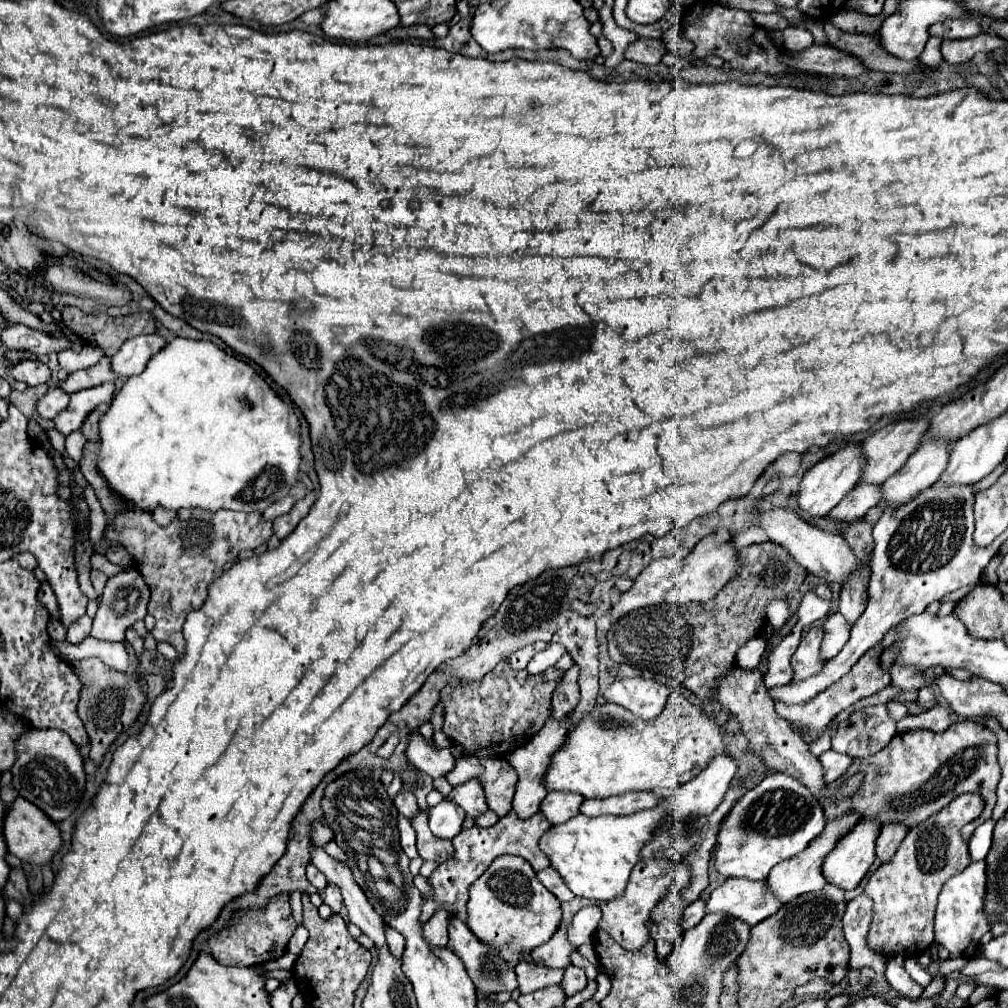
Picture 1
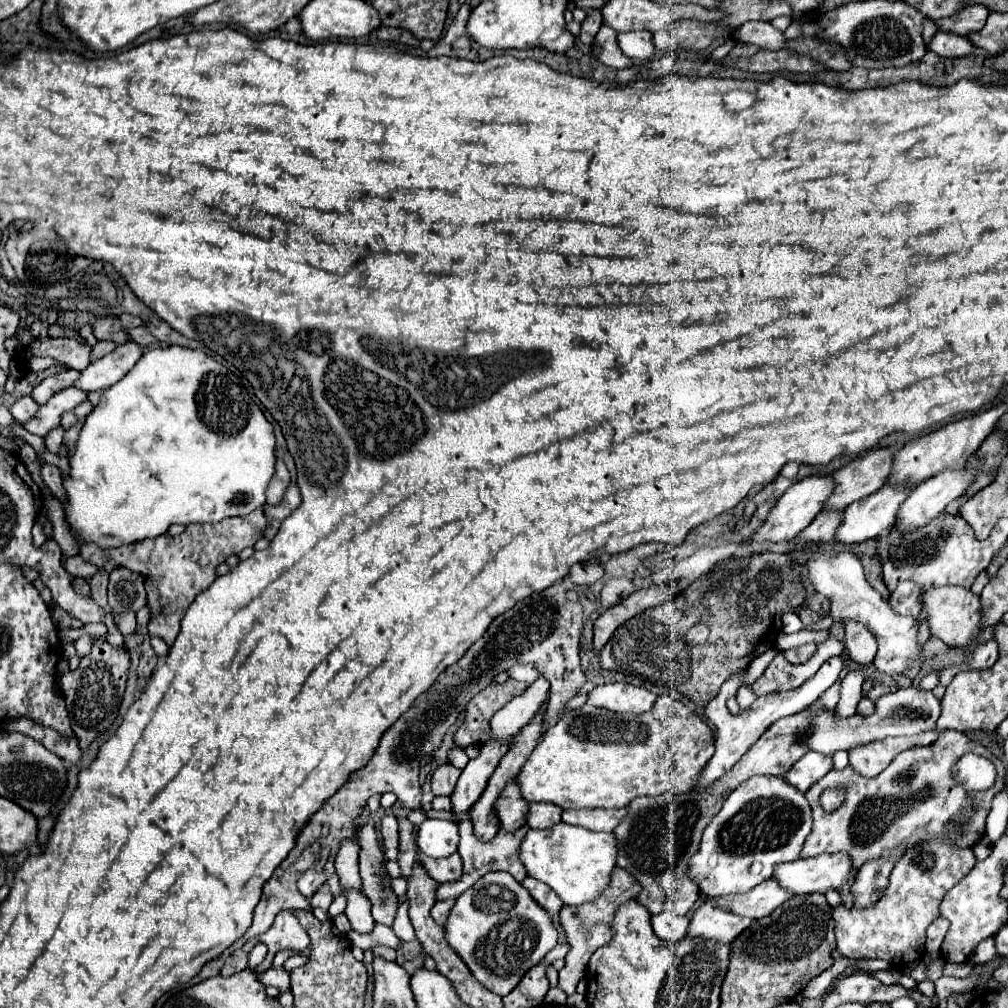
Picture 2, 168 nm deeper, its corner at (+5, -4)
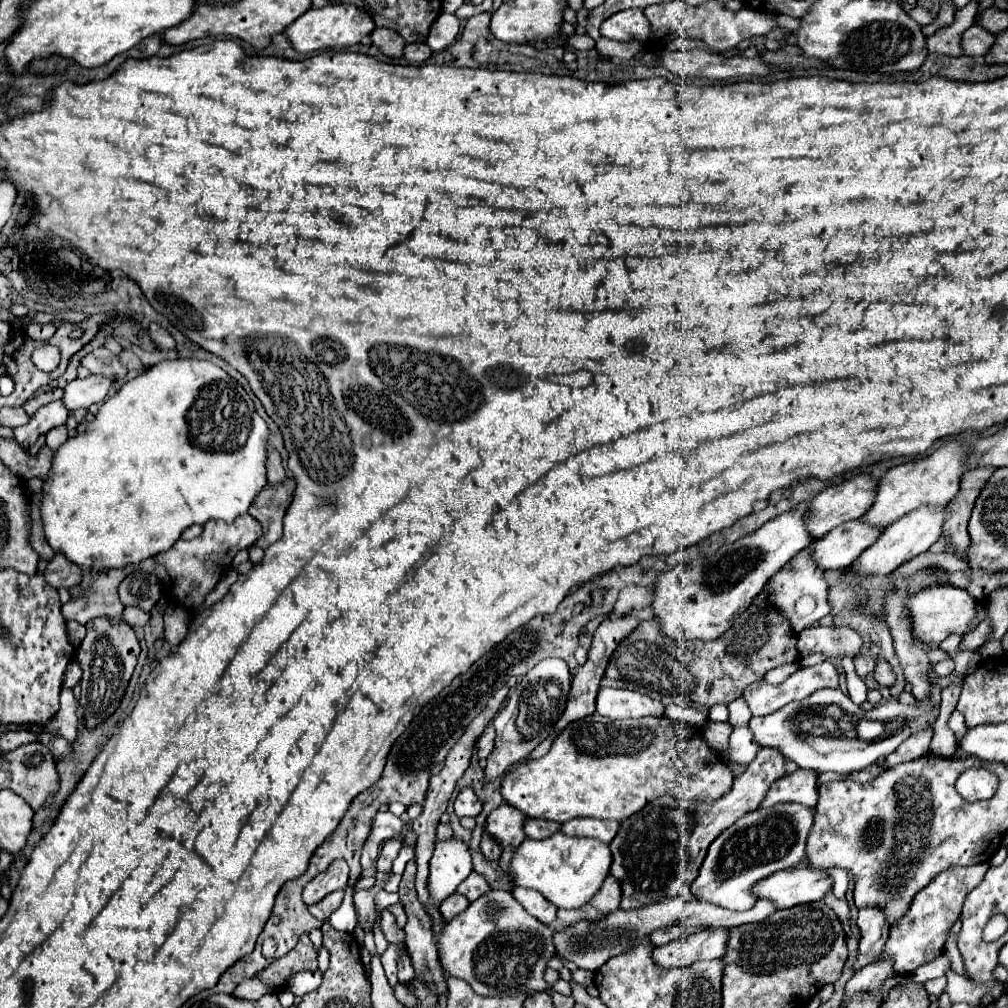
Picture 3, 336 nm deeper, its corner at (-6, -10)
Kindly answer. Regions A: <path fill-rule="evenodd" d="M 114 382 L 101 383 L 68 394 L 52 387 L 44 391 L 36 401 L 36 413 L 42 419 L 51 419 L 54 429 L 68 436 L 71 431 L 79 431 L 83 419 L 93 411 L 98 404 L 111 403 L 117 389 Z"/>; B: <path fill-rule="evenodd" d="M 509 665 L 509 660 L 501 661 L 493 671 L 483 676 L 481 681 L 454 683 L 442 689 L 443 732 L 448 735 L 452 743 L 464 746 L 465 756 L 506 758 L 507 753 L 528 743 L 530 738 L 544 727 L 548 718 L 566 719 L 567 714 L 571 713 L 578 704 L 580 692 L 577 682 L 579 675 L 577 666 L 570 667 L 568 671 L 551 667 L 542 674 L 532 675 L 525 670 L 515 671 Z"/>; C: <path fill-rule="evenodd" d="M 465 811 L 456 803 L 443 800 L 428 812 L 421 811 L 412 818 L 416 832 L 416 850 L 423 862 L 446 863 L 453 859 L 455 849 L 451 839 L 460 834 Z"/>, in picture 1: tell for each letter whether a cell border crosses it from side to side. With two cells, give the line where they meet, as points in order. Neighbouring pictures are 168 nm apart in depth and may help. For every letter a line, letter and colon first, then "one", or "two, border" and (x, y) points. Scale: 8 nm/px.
A: two, border (70, 394), (66, 405), (51, 419)
B: two, border (565, 671), (553, 689), (549, 717)
C: two, border (427, 812), (426, 822), (429, 831), (435, 837), (450, 840)

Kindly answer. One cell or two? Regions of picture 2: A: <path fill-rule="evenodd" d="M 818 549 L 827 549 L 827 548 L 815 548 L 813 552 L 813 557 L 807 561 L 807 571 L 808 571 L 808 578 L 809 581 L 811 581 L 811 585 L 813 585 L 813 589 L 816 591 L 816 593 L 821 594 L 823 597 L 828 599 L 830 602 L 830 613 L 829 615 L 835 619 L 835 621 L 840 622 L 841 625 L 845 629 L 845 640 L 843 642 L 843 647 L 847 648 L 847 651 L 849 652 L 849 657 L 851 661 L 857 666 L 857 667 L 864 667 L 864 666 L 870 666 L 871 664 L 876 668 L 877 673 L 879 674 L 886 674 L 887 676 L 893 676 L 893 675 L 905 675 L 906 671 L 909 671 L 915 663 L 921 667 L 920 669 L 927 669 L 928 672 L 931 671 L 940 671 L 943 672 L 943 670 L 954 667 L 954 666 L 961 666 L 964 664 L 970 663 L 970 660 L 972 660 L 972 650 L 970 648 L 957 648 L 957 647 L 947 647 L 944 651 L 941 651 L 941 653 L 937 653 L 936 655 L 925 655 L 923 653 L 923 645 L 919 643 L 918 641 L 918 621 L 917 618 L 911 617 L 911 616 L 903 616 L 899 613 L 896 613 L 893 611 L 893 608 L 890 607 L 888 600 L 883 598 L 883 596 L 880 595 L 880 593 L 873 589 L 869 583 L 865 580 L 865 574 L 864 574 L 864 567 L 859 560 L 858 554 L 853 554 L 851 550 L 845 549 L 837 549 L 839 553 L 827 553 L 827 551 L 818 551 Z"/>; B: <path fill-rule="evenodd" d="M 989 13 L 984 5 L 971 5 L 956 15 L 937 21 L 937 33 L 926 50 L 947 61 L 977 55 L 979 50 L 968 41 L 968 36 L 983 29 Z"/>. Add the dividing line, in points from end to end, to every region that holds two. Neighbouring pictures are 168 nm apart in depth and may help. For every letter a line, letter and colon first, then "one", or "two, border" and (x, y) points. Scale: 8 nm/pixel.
A: two, border (839, 621), (842, 618), (852, 618), (870, 632), (877, 645), (872, 663)
B: two, border (938, 30), (953, 33), (967, 37)

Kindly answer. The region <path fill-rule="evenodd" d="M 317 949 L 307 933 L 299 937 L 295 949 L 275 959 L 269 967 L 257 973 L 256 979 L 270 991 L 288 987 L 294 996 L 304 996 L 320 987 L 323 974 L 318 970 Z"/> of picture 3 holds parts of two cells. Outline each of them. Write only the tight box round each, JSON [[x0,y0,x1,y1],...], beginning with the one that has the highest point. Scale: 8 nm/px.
[[256,933,319,992],[287,971,323,996]]

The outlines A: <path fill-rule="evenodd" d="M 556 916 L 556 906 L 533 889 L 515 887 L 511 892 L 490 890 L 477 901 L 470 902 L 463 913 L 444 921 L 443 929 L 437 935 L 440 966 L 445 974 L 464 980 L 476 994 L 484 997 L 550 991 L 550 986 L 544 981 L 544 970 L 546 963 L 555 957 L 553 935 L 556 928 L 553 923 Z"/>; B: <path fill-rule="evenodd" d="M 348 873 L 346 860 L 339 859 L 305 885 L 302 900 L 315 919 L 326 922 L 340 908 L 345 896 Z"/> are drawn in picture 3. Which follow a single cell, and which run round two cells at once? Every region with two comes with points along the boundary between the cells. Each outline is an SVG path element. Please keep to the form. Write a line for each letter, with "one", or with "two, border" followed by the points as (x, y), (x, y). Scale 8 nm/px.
A: two, border (511, 892), (515, 900), (528, 913), (537, 920), (552, 926)
B: two, border (343, 890), (333, 890), (318, 902), (308, 906)

